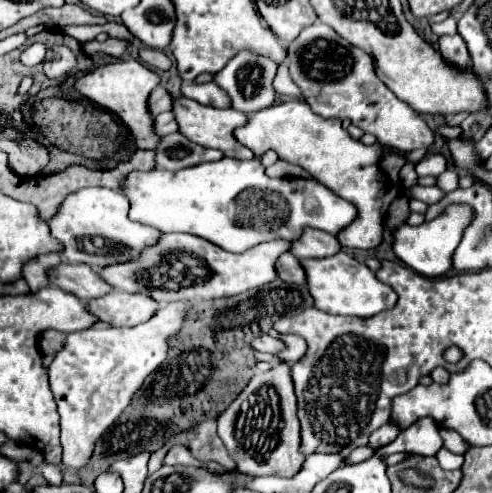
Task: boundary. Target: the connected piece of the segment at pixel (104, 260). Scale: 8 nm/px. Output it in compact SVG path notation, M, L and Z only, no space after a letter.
M81 188L73 194L69 194L61 202L61 206L57 208L57 214L51 220L47 220L47 224L49 224L51 236L63 244L63 250L59 252L63 256L63 260L67 260L67 262L79 260L79 262L85 262L89 266L93 264L93 268L103 268L105 264L117 262L119 254L87 254L85 250L79 248L81 238L101 236L105 240L111 240L117 246L123 246L127 250L127 254L135 254L143 246L153 244L153 240L157 240L157 236L161 236L161 232L157 232L155 228L149 228L149 226L143 226L143 224L129 220L127 214L129 214L129 202L117 190Z

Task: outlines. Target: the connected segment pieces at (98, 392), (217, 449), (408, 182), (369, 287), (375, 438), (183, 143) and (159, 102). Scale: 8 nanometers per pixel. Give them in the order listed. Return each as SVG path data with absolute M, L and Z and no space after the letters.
M189 302L161 306L151 320L133 328L97 326L67 334L49 370L61 416L63 464L67 468L77 470L89 460L99 436L119 418L149 372L165 360L167 338L181 328L187 306Z
M205 418L203 422L191 426L189 430L173 436L157 452L153 452L151 460L149 460L149 474L153 474L155 470L161 468L161 460L163 460L165 452L175 444L187 446L193 452L193 456L197 456L199 460L213 460L213 462L223 464L229 470L237 468L235 460L229 456L223 440L217 434L217 420L215 418Z
M407 162L407 164L401 168L401 182L403 182L405 188L417 184L417 172L415 172L415 166L413 166L411 162Z
M343 250L335 256L321 260L301 260L307 276L307 290L315 300L315 306L327 314L345 314L345 316L375 316L383 310L393 308L397 302L397 294L383 282L375 278L375 274Z
M387 422L385 426L381 426L379 430L375 430L375 432L371 434L371 438L369 438L369 446L373 446L373 448L377 448L377 446L385 446L385 444L393 442L393 440L399 436L399 432L401 432L401 428L399 428L397 424Z
M175 132L159 140L159 146L155 148L155 166L165 170L181 170L193 164L221 160L223 156L225 154L221 150L203 148Z
M157 86L149 96L149 114L157 116L161 112L171 110L171 102L173 102L173 96L167 90L163 90L161 86Z

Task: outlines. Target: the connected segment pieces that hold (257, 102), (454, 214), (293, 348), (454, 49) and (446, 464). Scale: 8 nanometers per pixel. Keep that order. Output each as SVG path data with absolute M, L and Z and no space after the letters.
M241 50L235 58L227 62L227 66L215 74L215 84L225 90L225 94L231 100L231 108L239 110L243 114L251 114L263 108L269 108L275 102L275 88L273 78L277 74L279 64L267 56L259 56L251 50Z
M451 204L445 208L445 212L437 216L437 220L423 222L421 226L403 224L395 228L393 230L393 252L401 262L405 262L409 268L413 268L415 272L423 276L429 276L429 278L443 276L445 272L451 270L451 256L457 244L461 242L463 232L471 220L473 220L473 208L469 204Z
M283 334L283 336L279 336L279 338L283 340L285 348L283 348L281 352L277 352L275 356L277 356L279 360L291 362L291 364L295 364L297 360L301 360L301 356L303 356L305 350L307 350L305 340L303 340L301 336L297 336L297 334Z
M455 34L455 36L441 36L439 38L439 52L445 58L445 62L449 62L451 66L455 66L459 70L471 66L469 52L467 52L465 42L461 40L459 34Z
M441 448L441 450L437 452L437 460L439 460L439 464L441 464L443 470L457 470L461 468L464 457L463 455L449 452L447 448Z

